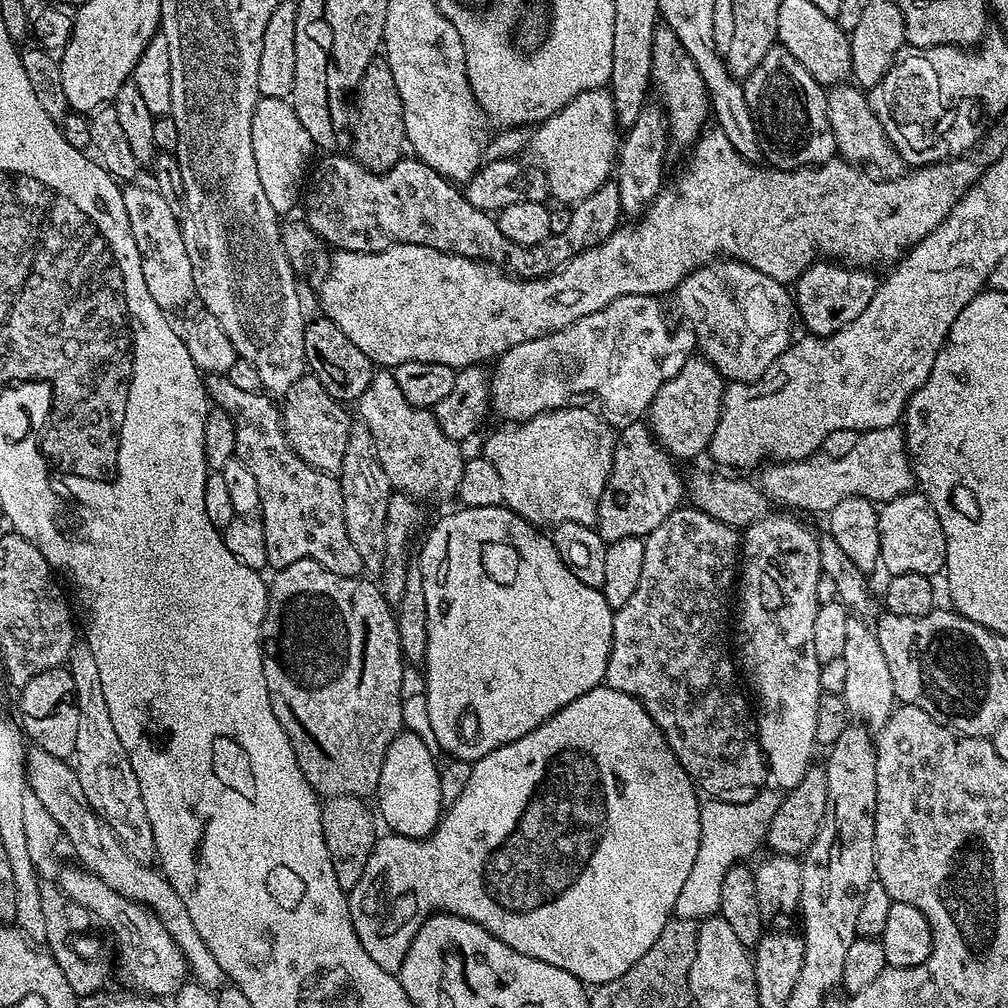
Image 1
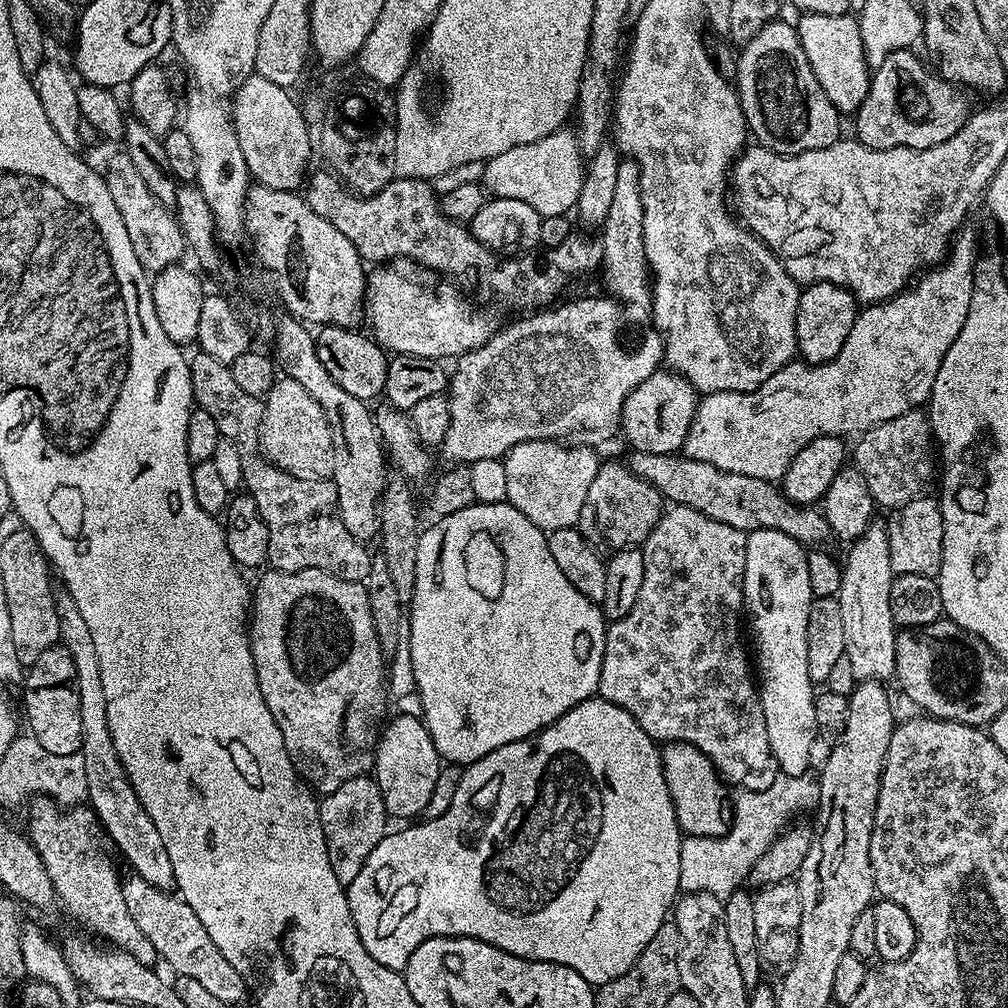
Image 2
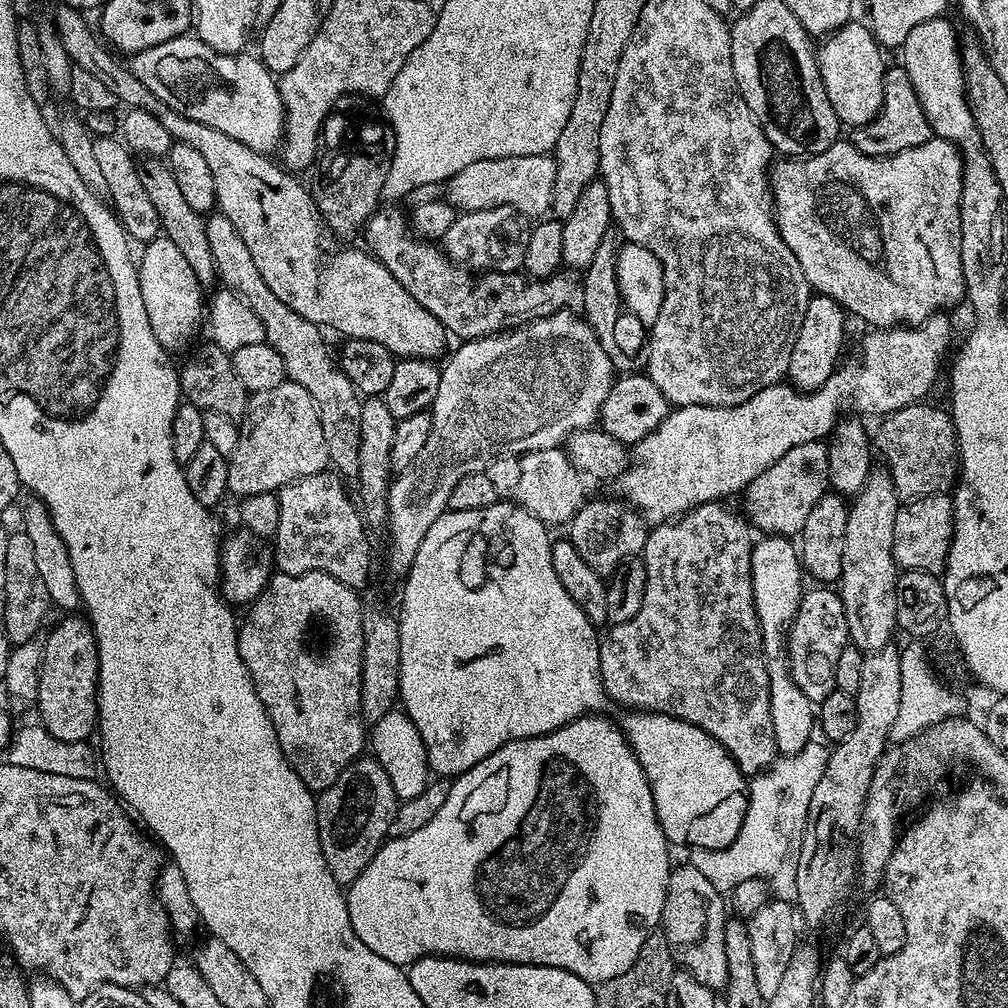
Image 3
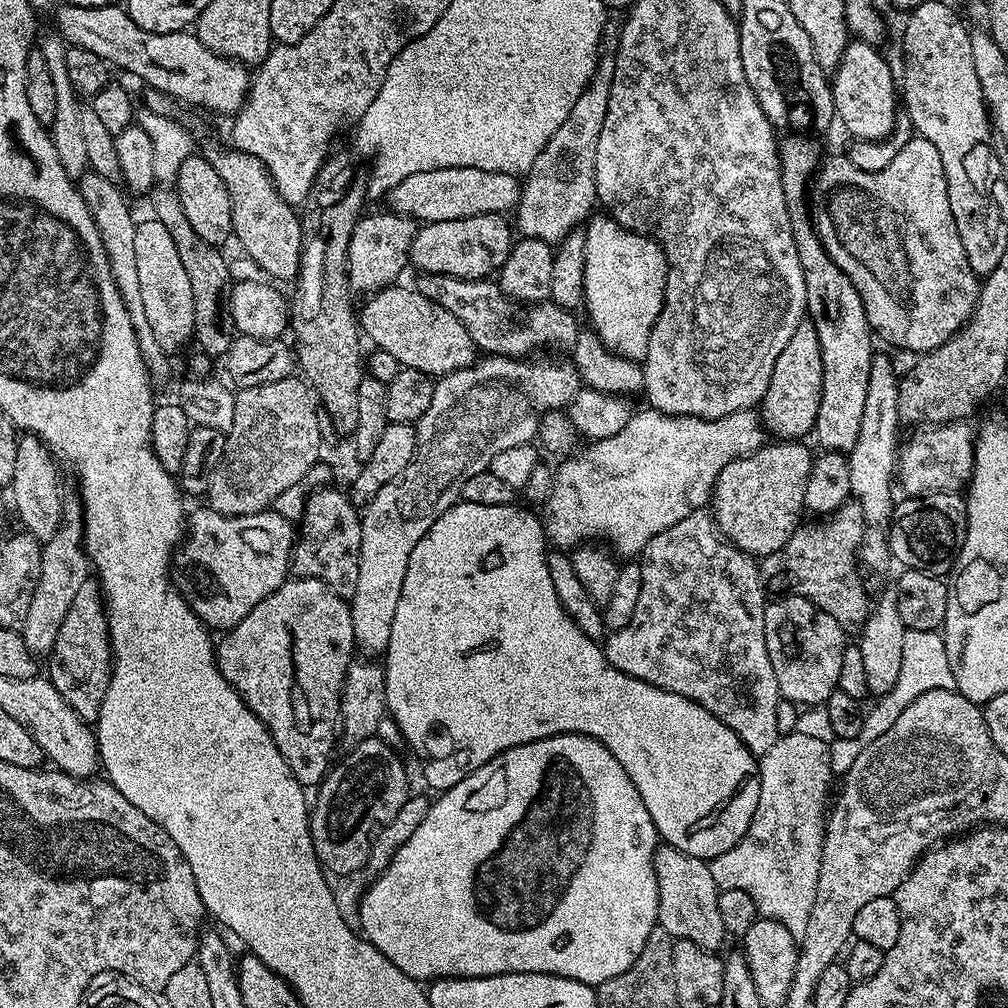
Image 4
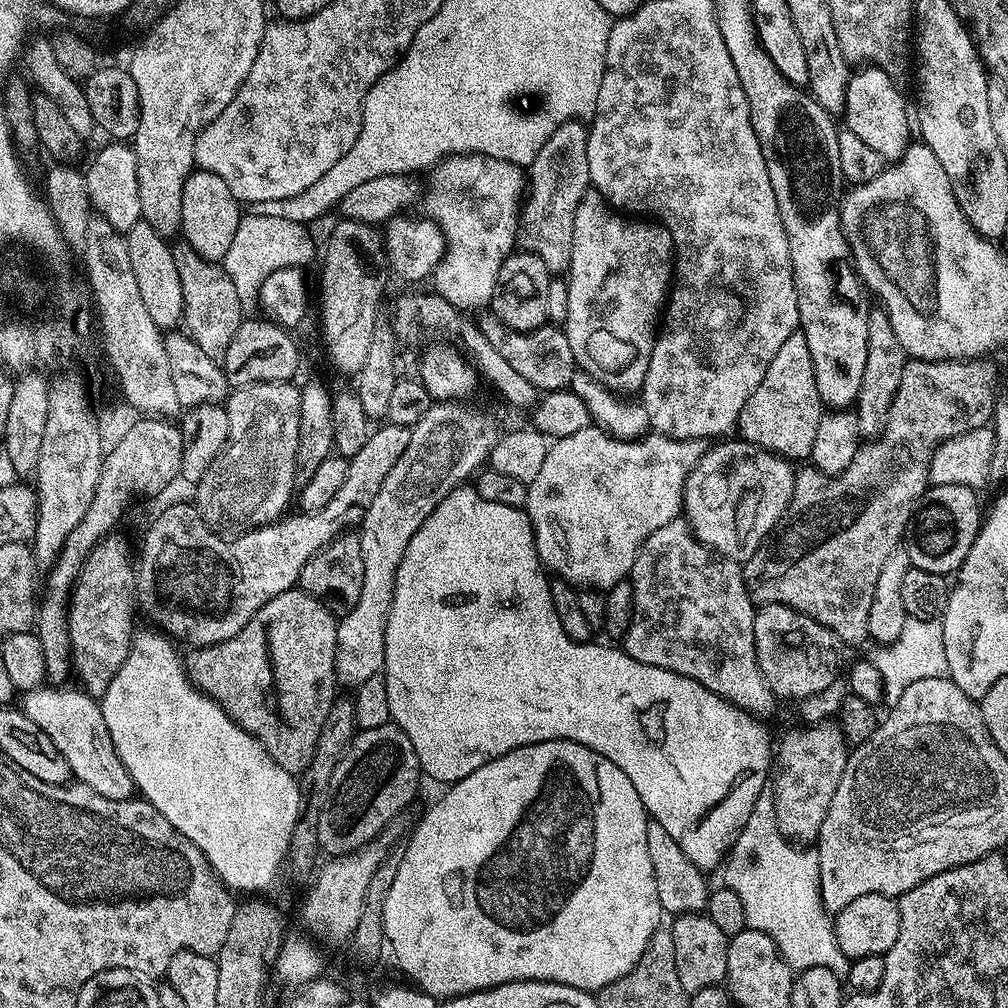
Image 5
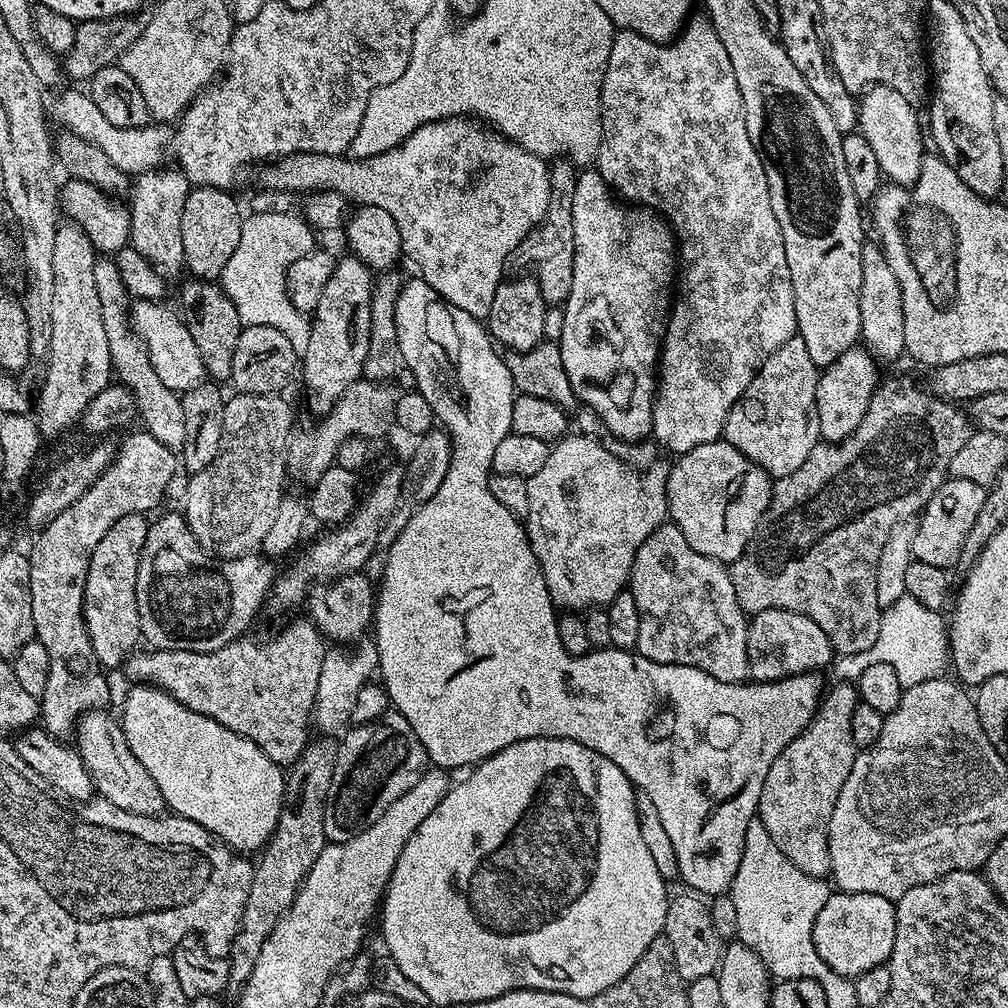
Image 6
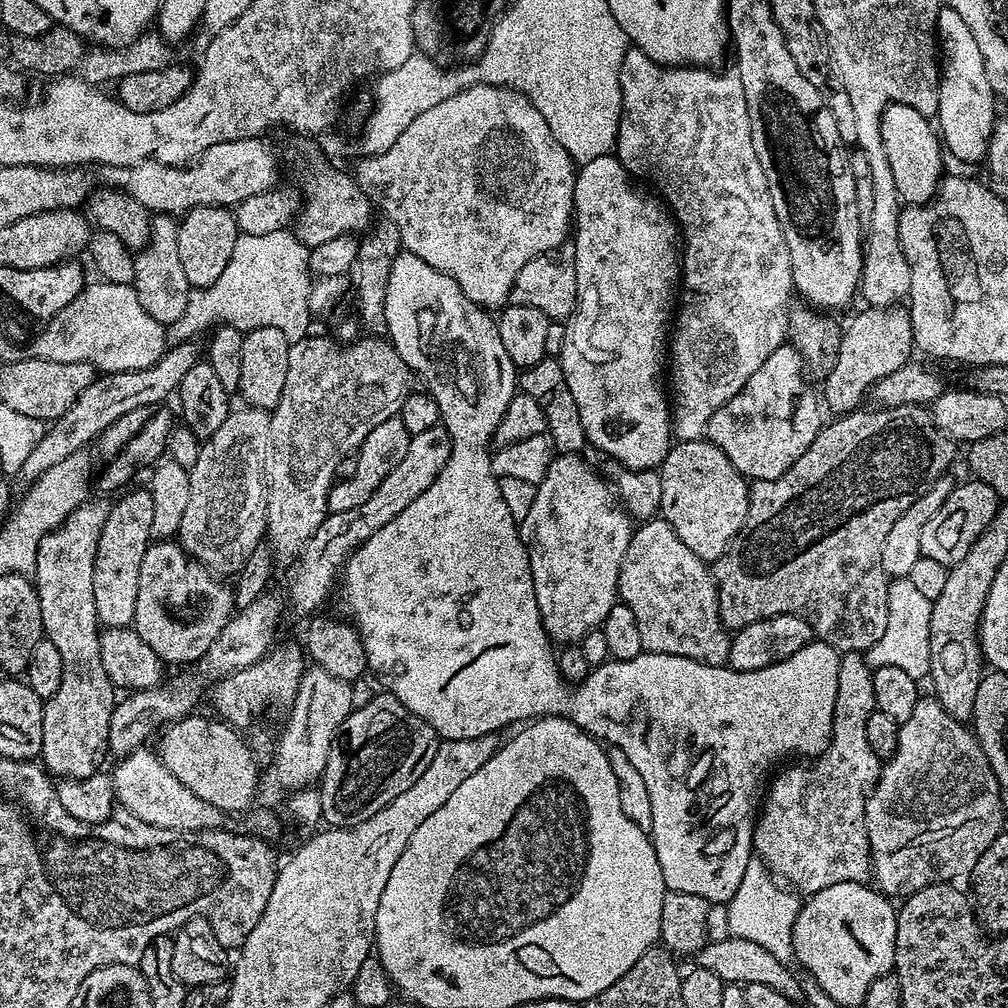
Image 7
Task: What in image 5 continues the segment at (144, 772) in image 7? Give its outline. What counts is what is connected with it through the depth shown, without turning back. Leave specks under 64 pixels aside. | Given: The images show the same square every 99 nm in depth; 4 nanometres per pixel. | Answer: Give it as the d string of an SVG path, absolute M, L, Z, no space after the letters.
M45 686L23 693L22 710L34 726L38 726L58 746L62 758L72 770L73 777L83 787L94 790L106 798L126 800L133 795L132 775L126 770L118 750L106 728L106 718L99 703L83 690L66 692L62 686Z

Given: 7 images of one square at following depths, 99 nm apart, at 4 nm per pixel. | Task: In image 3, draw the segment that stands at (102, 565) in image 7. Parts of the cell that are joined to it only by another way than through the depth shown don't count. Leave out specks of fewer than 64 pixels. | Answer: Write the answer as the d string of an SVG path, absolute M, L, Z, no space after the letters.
M68 614L65 615L65 620L49 634L48 637L43 637L42 643L44 649L42 650L42 662L40 663L40 677L38 678L38 686L36 687L36 695L34 697L34 703L36 708L40 711L40 717L38 717L39 723L44 726L45 730L51 734L54 739L60 739L64 743L68 742L84 742L89 739L91 732L92 735L98 728L98 685L100 683L100 663L98 662L98 650L96 649L96 636L92 633L92 625L87 619L81 618L79 615Z

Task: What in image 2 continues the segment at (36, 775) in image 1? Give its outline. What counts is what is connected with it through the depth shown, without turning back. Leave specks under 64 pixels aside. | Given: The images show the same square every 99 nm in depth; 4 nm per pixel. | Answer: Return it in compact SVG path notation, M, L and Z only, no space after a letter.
M132 874L122 882L122 898L135 925L142 930L142 934L150 942L157 957L163 960L179 976L193 978L214 998L218 998L225 1006L238 1003L248 991L244 979L234 966L223 957L222 952L214 946L210 934L198 919L188 903L177 895L150 886L142 877Z

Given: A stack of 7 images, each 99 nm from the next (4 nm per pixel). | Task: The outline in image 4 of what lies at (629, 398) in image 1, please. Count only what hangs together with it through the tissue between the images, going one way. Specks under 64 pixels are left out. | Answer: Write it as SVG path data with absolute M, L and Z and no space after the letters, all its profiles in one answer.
M485 355L465 368L450 372L435 381L434 398L430 398L430 410L422 414L416 426L416 453L414 458L390 482L367 501L362 522L362 546L358 558L358 586L350 598L354 638L357 649L372 658L383 657L388 651L390 626L394 626L394 610L398 610L398 598L402 598L402 582L406 578L406 566L410 566L410 554L418 542L438 522L448 508L460 500L460 491L474 474L488 471L494 454L510 450L510 446L531 444L540 431L540 417L547 412L567 409L568 404L582 387L580 373L571 359L536 360L514 356Z

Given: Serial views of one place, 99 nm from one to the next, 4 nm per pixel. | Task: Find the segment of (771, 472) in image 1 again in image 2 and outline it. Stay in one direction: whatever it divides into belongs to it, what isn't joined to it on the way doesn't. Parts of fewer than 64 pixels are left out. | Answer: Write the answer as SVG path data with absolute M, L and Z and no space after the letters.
M923 411L898 414L890 422L868 429L856 444L854 467L866 478L873 501L889 510L901 508L929 491L938 476L938 456L934 451L932 428Z

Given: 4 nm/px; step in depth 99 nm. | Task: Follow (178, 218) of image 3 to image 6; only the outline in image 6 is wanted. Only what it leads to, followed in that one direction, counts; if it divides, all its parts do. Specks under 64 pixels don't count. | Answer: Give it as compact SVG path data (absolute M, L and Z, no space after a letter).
M188 278L180 288L180 300L192 313L186 316L190 337L198 346L202 358L202 366L213 381L231 381L234 370L234 350L238 346L238 338L242 331L238 311L219 283L199 278Z

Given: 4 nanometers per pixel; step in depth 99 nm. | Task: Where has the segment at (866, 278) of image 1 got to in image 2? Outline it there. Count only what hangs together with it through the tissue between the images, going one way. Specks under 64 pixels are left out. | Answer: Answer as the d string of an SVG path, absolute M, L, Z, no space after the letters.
M811 283L800 293L798 314L796 315L796 346L799 359L806 364L824 364L833 360L842 350L842 342L846 342L846 334L850 334L850 326L854 326L858 301L852 295L851 288L843 284Z

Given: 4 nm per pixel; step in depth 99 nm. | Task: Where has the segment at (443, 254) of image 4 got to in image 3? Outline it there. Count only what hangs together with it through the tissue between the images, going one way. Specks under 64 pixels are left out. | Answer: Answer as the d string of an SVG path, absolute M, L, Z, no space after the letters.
M510 205L460 212L450 230L446 230L442 237L442 251L453 264L469 270L520 272L526 258L526 242L530 242L531 233L529 217Z

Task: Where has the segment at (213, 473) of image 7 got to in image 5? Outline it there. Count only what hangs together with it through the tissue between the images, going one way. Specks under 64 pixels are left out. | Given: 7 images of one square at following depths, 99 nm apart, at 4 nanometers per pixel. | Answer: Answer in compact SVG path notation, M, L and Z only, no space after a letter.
M279 380L278 382L250 382L249 384L235 385L227 393L226 407L228 410L228 421L230 422L230 430L226 438L226 446L218 454L218 458L214 458L214 462L210 466L210 470L206 470L206 474L202 474L202 478L194 485L194 503L196 509L200 512L200 517L208 524L216 534L239 534L248 532L252 528L261 528L263 524L271 524L274 520L279 520L285 515L288 502L294 498L294 483L296 481L296 451L298 450L298 424L300 422L300 388L295 383L287 380Z

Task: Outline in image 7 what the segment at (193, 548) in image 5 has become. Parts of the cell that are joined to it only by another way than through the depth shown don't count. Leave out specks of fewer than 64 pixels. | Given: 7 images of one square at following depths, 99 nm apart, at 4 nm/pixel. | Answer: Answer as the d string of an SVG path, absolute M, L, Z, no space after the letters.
M160 538L149 544L142 558L142 574L138 574L138 606L132 624L165 665L195 665L222 634L236 608L233 589L223 583L227 584L193 560L175 539Z

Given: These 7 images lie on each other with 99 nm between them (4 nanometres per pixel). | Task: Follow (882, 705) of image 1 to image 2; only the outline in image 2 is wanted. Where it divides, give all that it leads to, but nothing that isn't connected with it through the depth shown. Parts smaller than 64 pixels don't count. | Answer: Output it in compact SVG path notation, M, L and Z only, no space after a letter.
M873 522L868 529L851 541L848 557L842 560L842 586L839 601L842 626L846 629L844 654L850 658L857 681L888 682L896 674L896 638L898 626L890 614L890 586L893 570L890 566L890 542L883 523Z

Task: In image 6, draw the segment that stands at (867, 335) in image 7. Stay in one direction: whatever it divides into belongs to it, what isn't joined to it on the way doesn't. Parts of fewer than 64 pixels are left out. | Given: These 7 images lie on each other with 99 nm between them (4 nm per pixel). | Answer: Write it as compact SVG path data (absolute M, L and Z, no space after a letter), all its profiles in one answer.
M857 346L846 350L834 363L820 372L820 381L816 387L816 405L820 435L825 441L839 442L858 428L858 422L862 422L862 418L868 413L872 395L882 380L876 367L878 361L867 347Z

